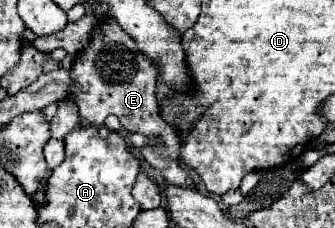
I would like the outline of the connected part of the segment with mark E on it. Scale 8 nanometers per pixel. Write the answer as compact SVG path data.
M108 17L104 23L98 23L92 31L90 45L78 55L76 63L72 65L72 97L80 109L80 117L84 123L102 127L108 115L116 115L122 127L128 133L142 133L142 135L158 135L166 145L164 149L152 147L141 150L144 160L161 173L165 181L177 186L193 187L193 181L178 165L180 143L176 131L162 119L160 107L156 103L156 69L150 61L136 49L134 41L120 29L120 25Z

